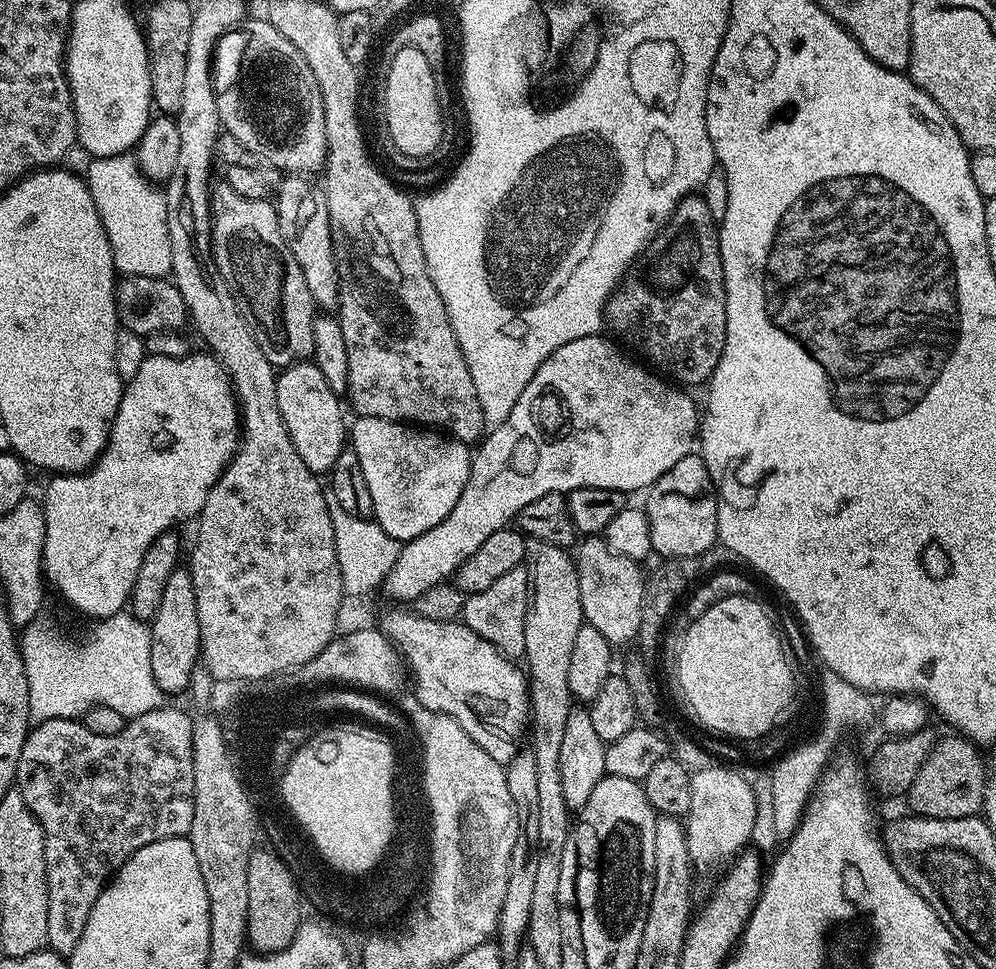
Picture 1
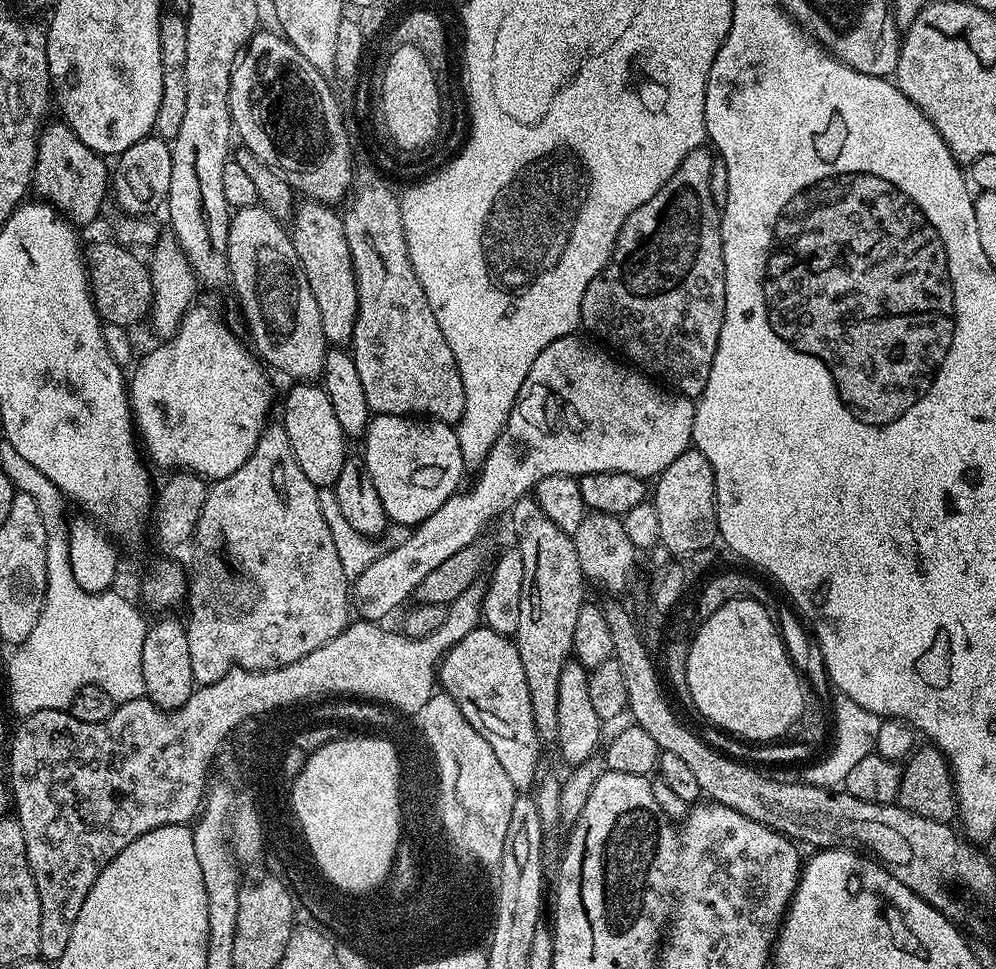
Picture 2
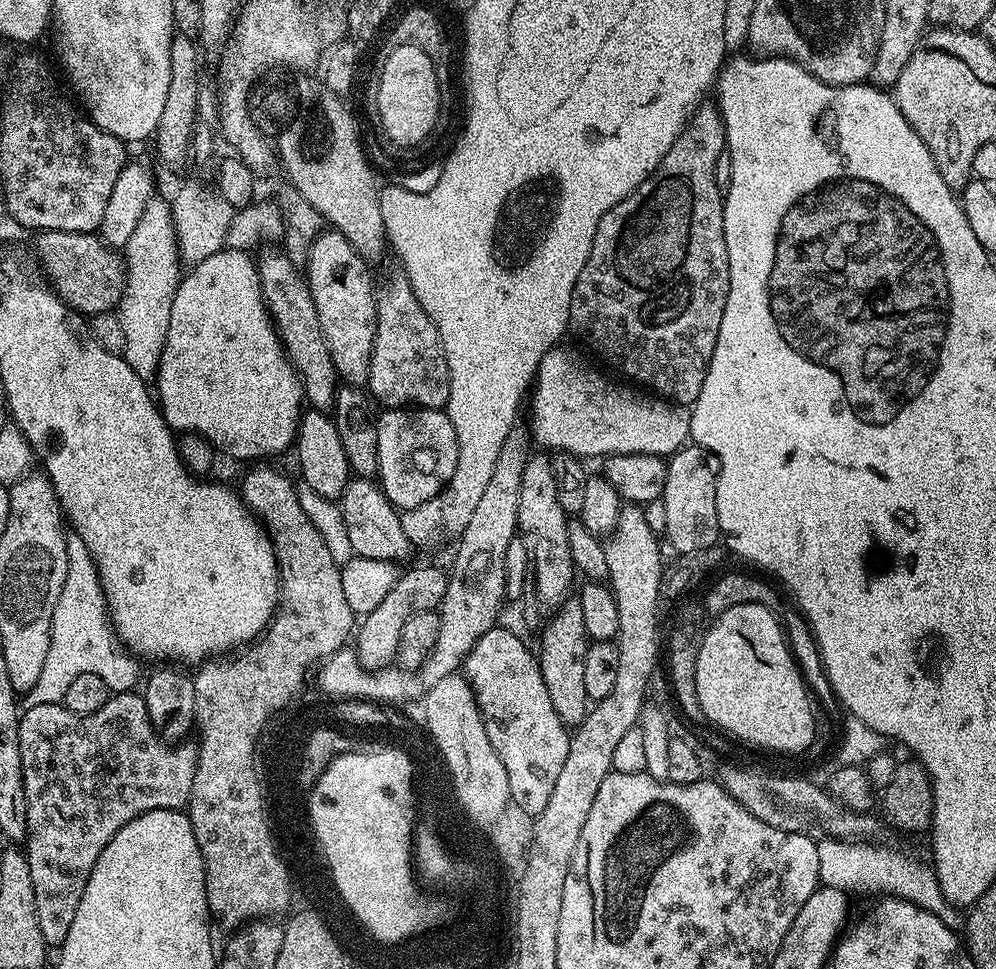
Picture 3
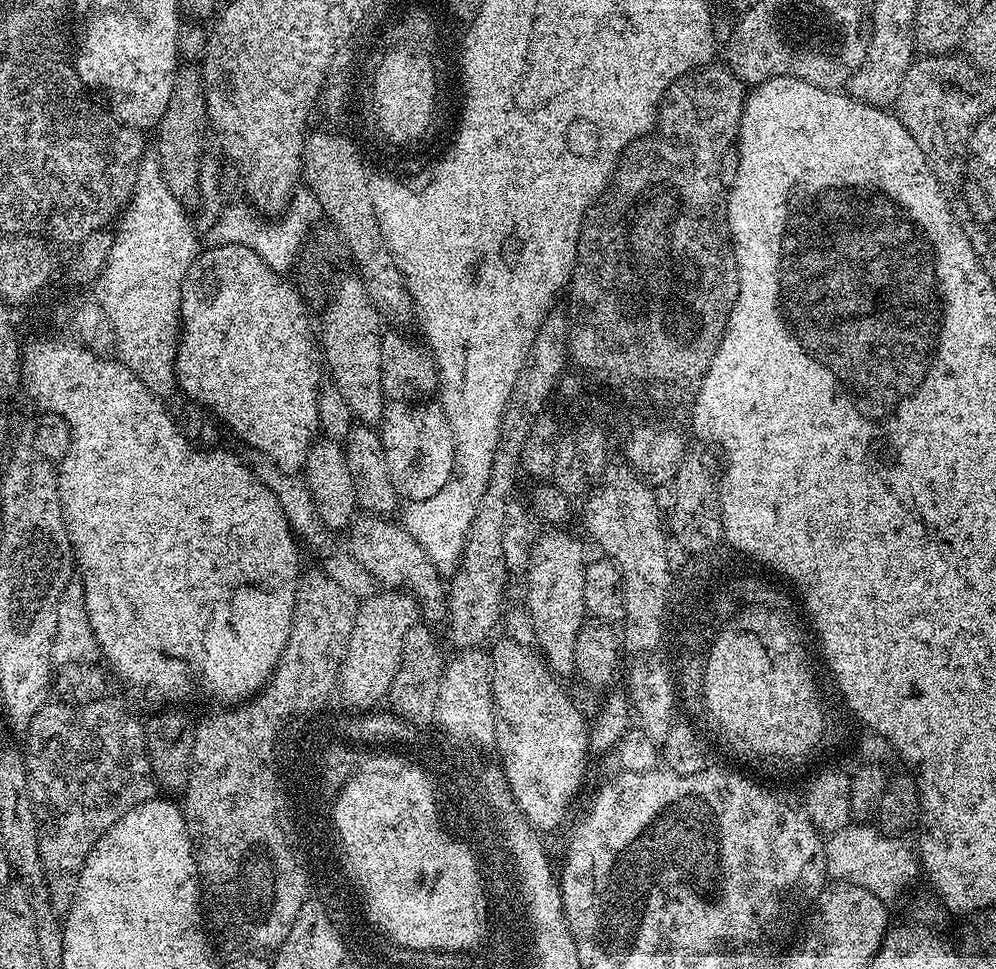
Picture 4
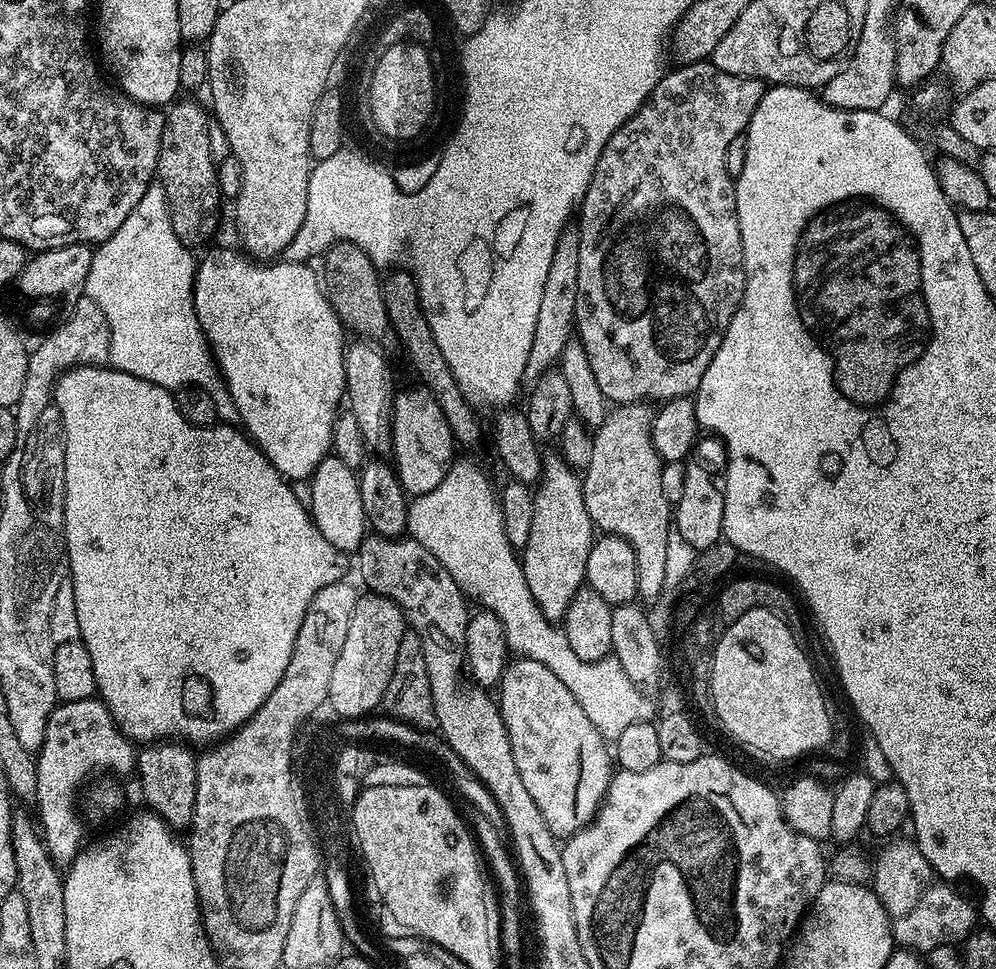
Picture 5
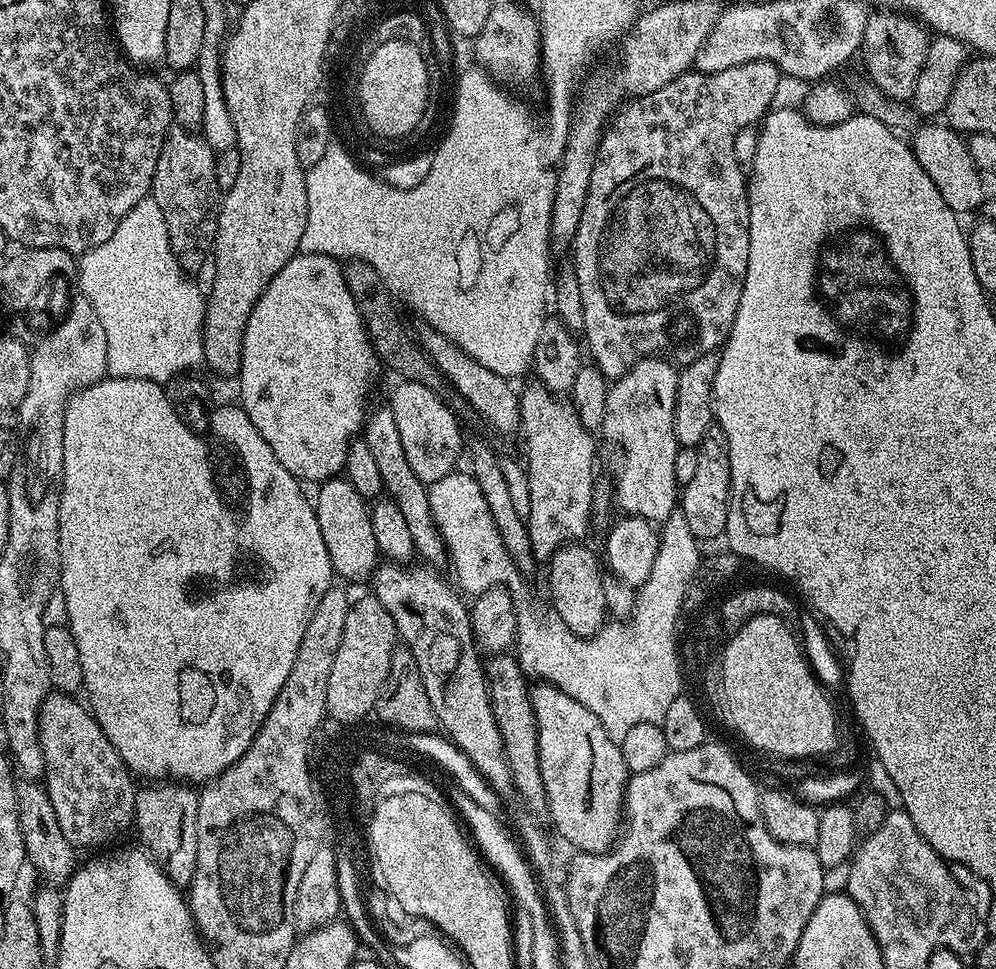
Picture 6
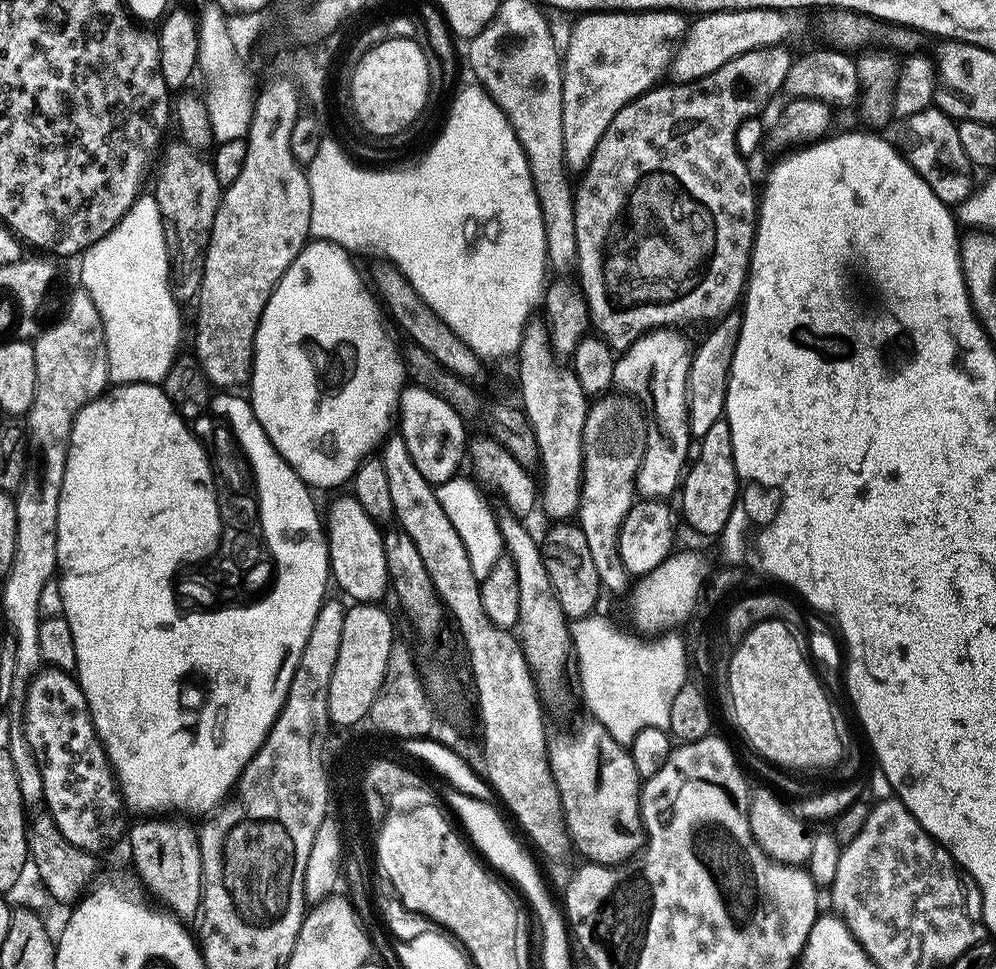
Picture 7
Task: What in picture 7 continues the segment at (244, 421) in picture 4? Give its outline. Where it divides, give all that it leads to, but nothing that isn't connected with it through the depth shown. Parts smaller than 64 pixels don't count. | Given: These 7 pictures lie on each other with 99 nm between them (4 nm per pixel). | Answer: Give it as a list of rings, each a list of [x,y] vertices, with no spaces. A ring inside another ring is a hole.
[[[309,239],[308,243],[304,245],[304,249],[298,254],[298,258],[294,258],[294,262],[290,262],[286,274],[282,274],[274,294],[270,294],[270,302],[266,302],[266,306],[262,310],[262,318],[256,327],[256,350],[252,353],[252,378],[250,381],[252,409],[258,422],[262,422],[262,430],[266,430],[266,438],[270,438],[270,442],[274,442],[274,450],[278,450],[278,454],[282,454],[282,458],[286,458],[290,470],[294,470],[294,474],[298,474],[298,478],[302,478],[304,483],[313,490],[336,488],[339,484],[347,485],[351,481],[358,466],[369,459],[393,431],[394,417],[400,406],[400,394],[406,387],[406,360],[402,355],[402,348],[400,352],[395,338],[388,333],[389,325],[386,323],[382,305],[374,295],[373,289],[366,283],[365,277],[364,280],[360,277],[360,272],[351,259],[355,260],[347,248],[338,246],[329,240]]]

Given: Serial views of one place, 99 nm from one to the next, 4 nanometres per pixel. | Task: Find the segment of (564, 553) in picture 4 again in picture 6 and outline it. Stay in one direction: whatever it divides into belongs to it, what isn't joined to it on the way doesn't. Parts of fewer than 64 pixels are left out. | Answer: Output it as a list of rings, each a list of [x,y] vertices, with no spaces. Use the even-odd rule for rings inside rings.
[[[532,382],[525,392],[519,393],[520,398],[520,432],[524,436],[524,452],[528,455],[526,459],[526,471],[528,474],[528,485],[530,486],[530,514],[526,518],[528,525],[528,533],[530,534],[530,546],[532,547],[532,555],[537,561],[547,562],[551,560],[556,551],[563,544],[580,542],[585,539],[584,535],[588,532],[588,523],[594,520],[594,487],[592,488],[592,467],[596,464],[596,444],[592,441],[593,433],[584,429],[582,422],[578,418],[576,408],[567,399],[561,398],[559,395],[553,394],[539,382]]]

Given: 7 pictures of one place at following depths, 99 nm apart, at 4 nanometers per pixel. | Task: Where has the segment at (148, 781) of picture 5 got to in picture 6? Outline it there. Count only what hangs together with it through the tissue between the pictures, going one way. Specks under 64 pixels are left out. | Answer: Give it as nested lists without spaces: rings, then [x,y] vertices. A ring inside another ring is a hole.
[[[148,782],[136,794],[136,819],[134,832],[140,835],[139,843],[152,860],[170,878],[177,888],[184,890],[191,885],[198,862],[198,802],[199,791],[184,782]]]

